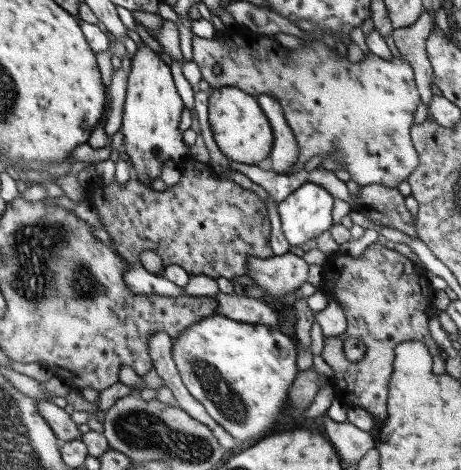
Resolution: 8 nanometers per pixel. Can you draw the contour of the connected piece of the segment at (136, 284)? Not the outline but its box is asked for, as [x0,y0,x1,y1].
[125,264,185,298]

